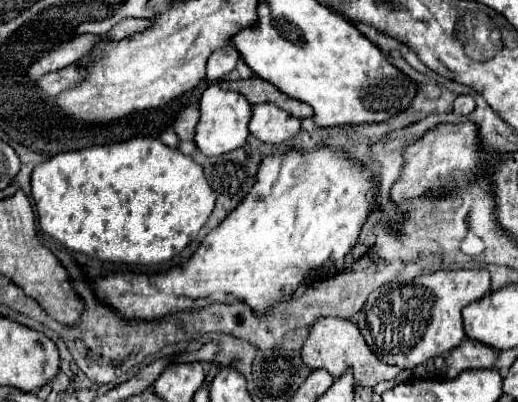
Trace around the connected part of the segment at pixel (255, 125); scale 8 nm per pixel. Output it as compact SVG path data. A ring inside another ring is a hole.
M259 104L253 106L249 130L257 140L271 146L281 146L299 134L301 120L297 120L289 112L283 112L275 104Z

